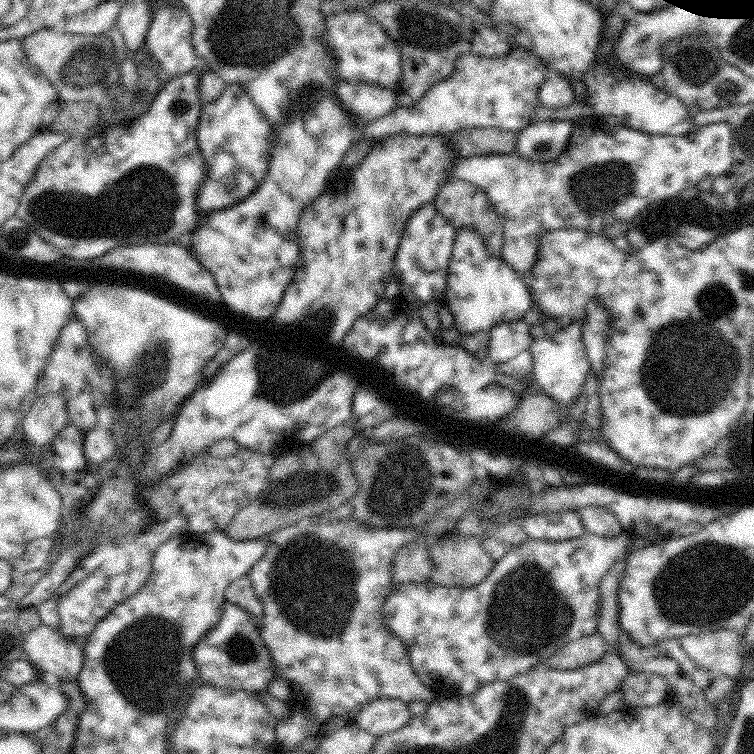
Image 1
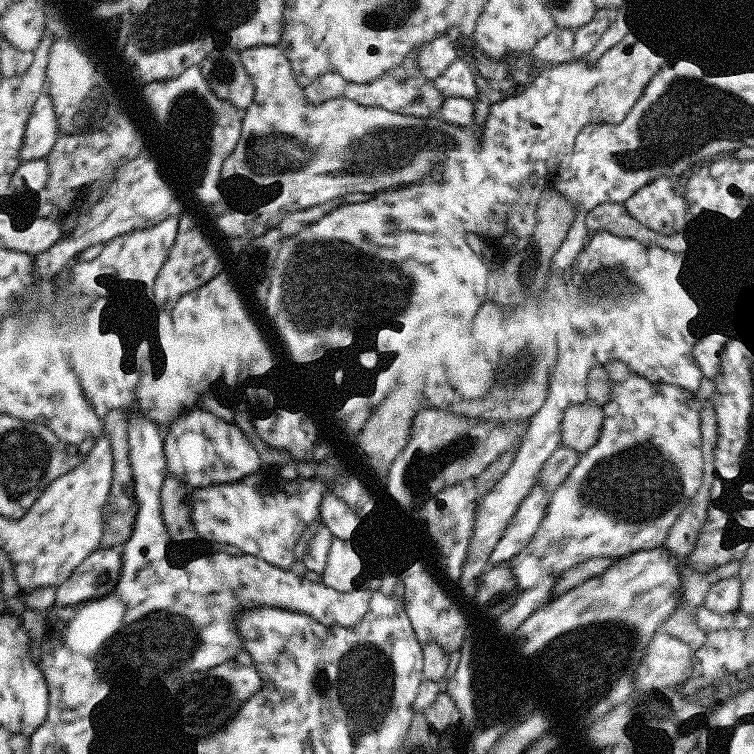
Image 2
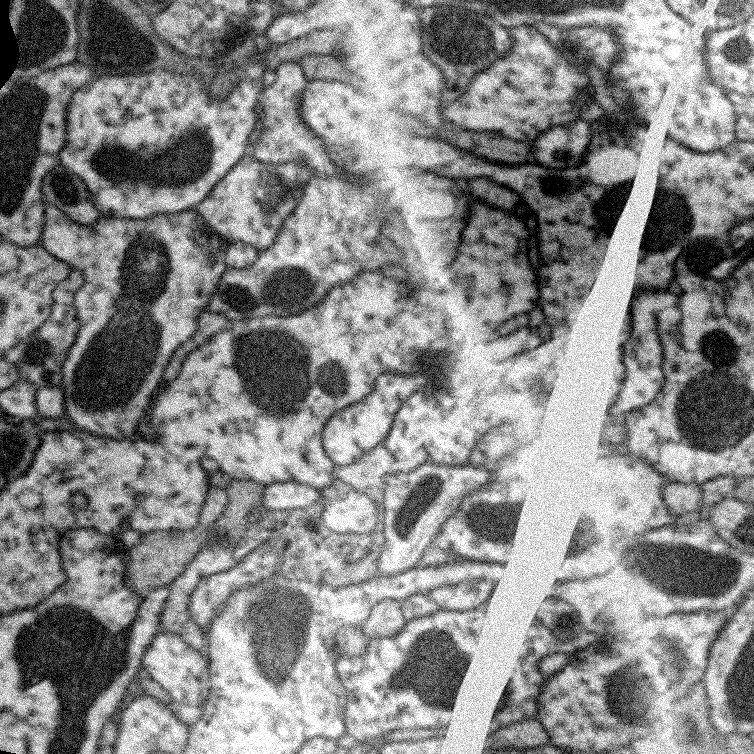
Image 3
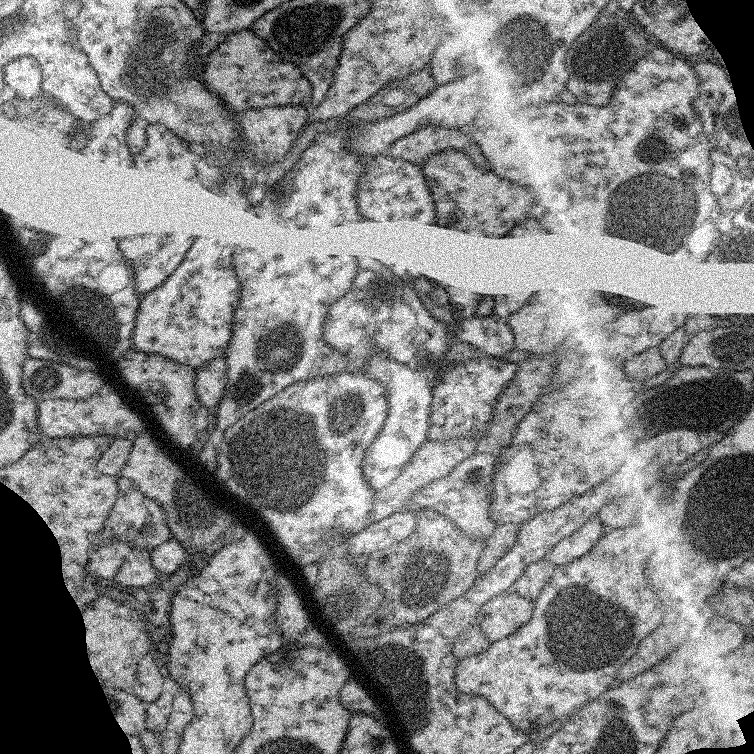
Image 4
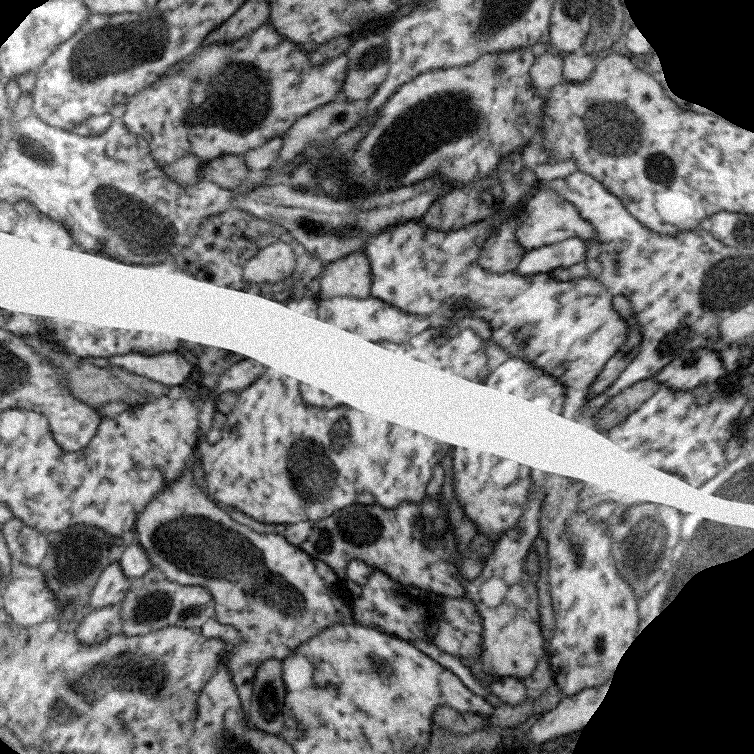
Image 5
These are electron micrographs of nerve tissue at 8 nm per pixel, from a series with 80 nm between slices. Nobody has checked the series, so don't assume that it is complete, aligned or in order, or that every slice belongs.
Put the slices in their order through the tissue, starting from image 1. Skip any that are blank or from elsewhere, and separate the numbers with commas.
1, 4, 2, 3, 5

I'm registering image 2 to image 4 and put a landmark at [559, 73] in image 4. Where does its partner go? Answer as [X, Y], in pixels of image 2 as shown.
[200, 664]

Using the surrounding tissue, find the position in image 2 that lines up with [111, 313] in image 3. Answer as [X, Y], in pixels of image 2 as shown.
[345, 133]

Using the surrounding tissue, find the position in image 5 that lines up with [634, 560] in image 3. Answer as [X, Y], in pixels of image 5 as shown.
[476, 39]

